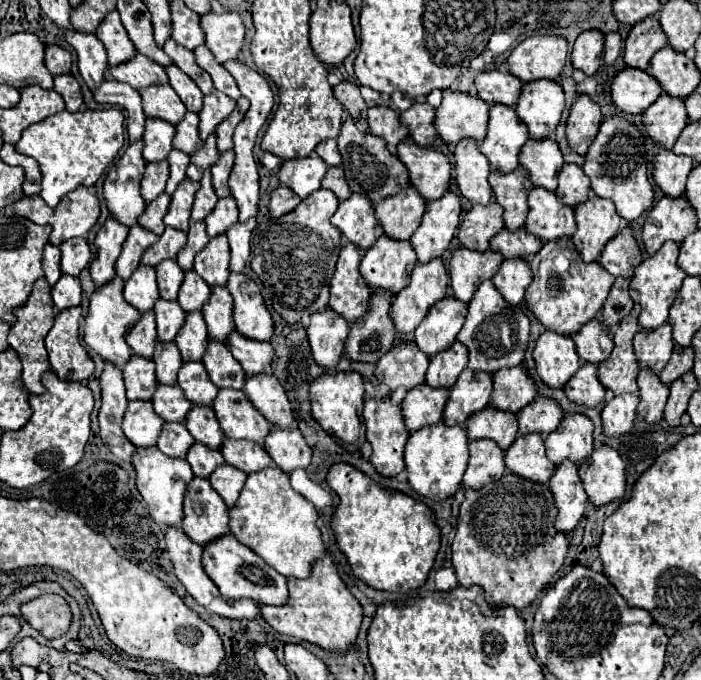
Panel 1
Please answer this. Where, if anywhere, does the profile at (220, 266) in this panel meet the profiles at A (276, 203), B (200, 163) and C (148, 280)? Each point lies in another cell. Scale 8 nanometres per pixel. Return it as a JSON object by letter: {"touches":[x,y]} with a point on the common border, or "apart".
{"A":"apart","B":"apart","C":"apart"}

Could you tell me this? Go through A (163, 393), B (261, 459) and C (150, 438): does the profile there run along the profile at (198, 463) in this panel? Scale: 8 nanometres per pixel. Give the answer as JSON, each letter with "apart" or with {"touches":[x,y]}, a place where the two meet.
{"A":"apart","B":{"touches":[222,455]},"C":"apart"}

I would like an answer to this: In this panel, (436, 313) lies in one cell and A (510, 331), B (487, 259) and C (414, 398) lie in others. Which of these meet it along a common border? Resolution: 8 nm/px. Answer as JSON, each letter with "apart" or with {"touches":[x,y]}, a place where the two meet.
{"A":{"touches":[463,323]},"B":{"touches":[460,300]},"C":"apart"}

